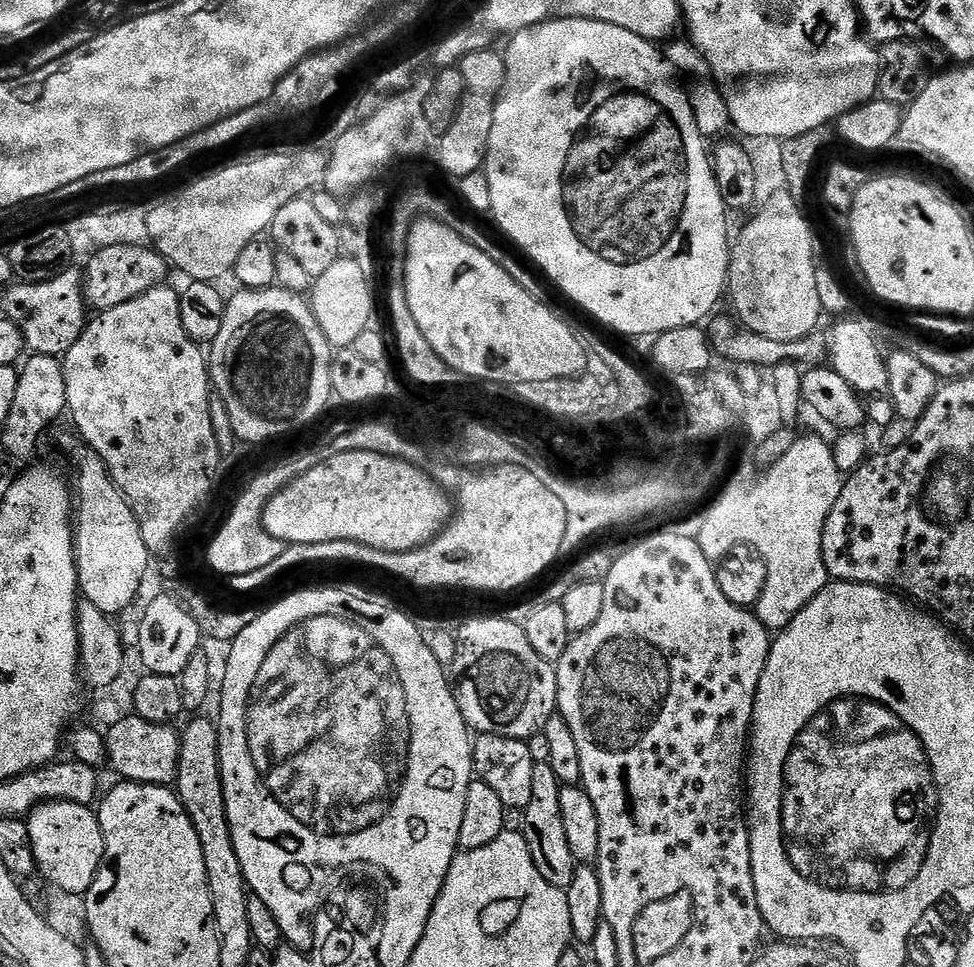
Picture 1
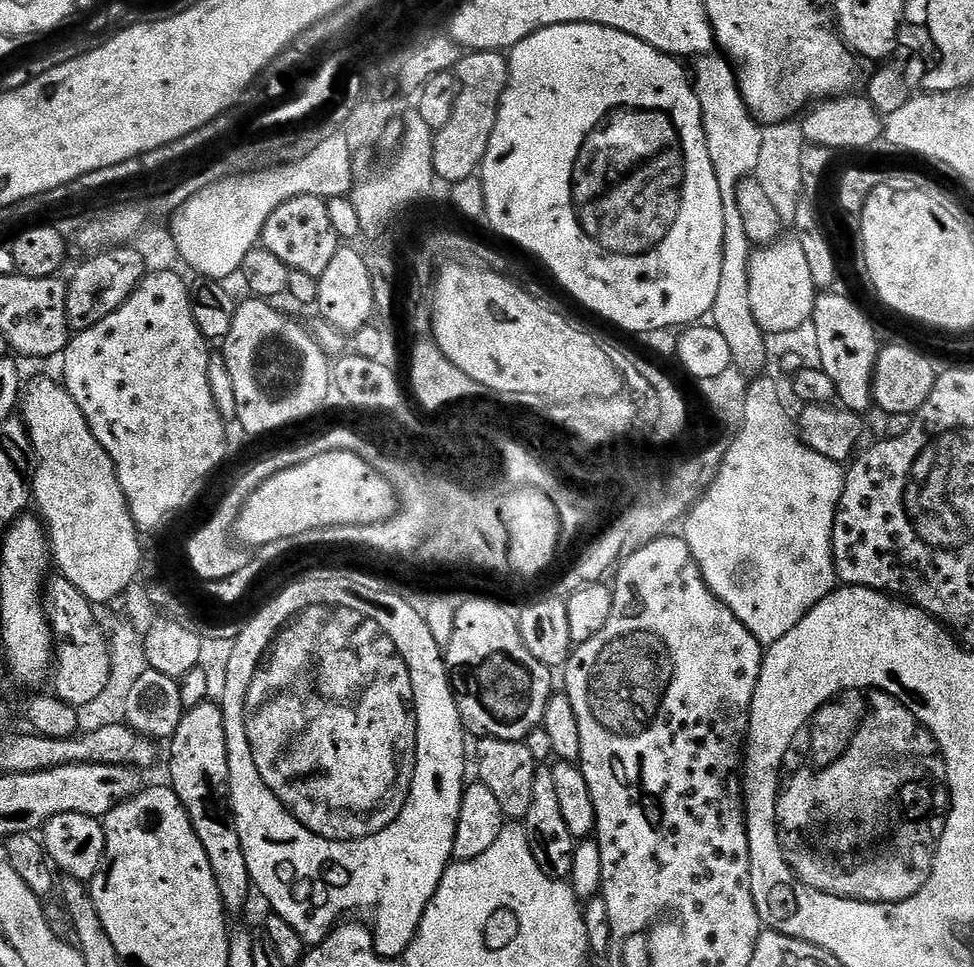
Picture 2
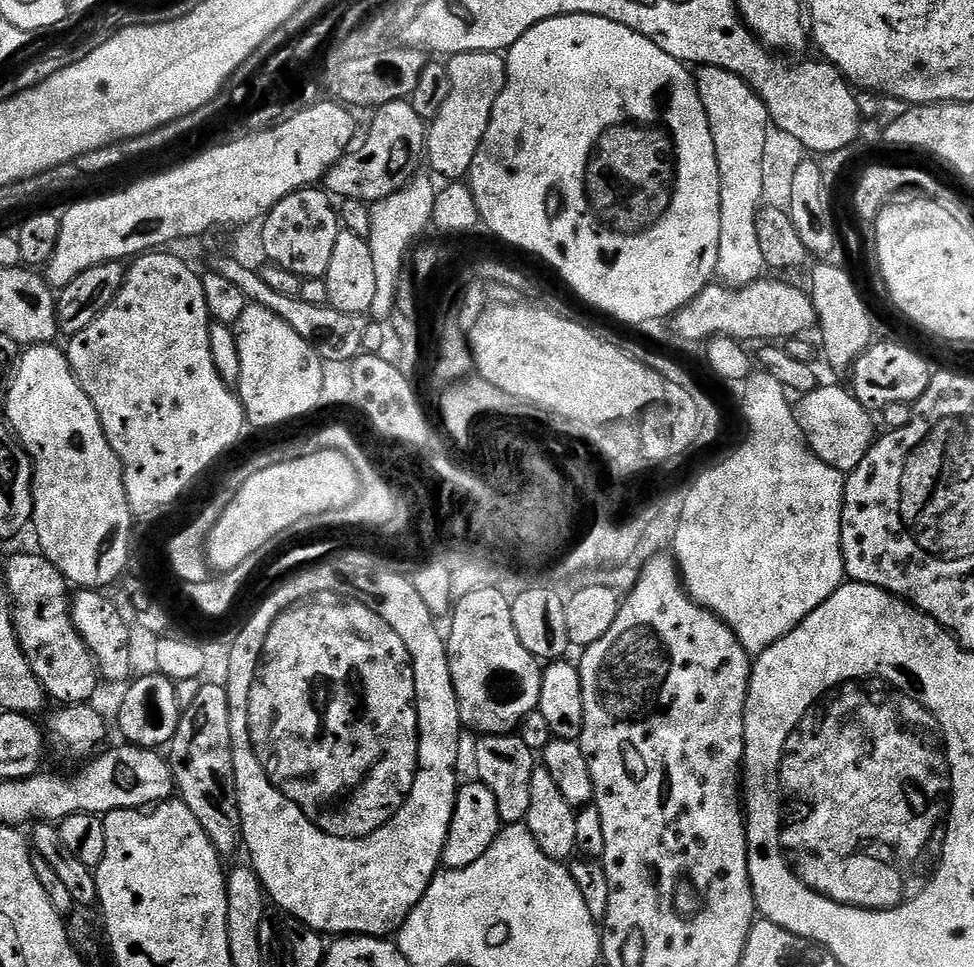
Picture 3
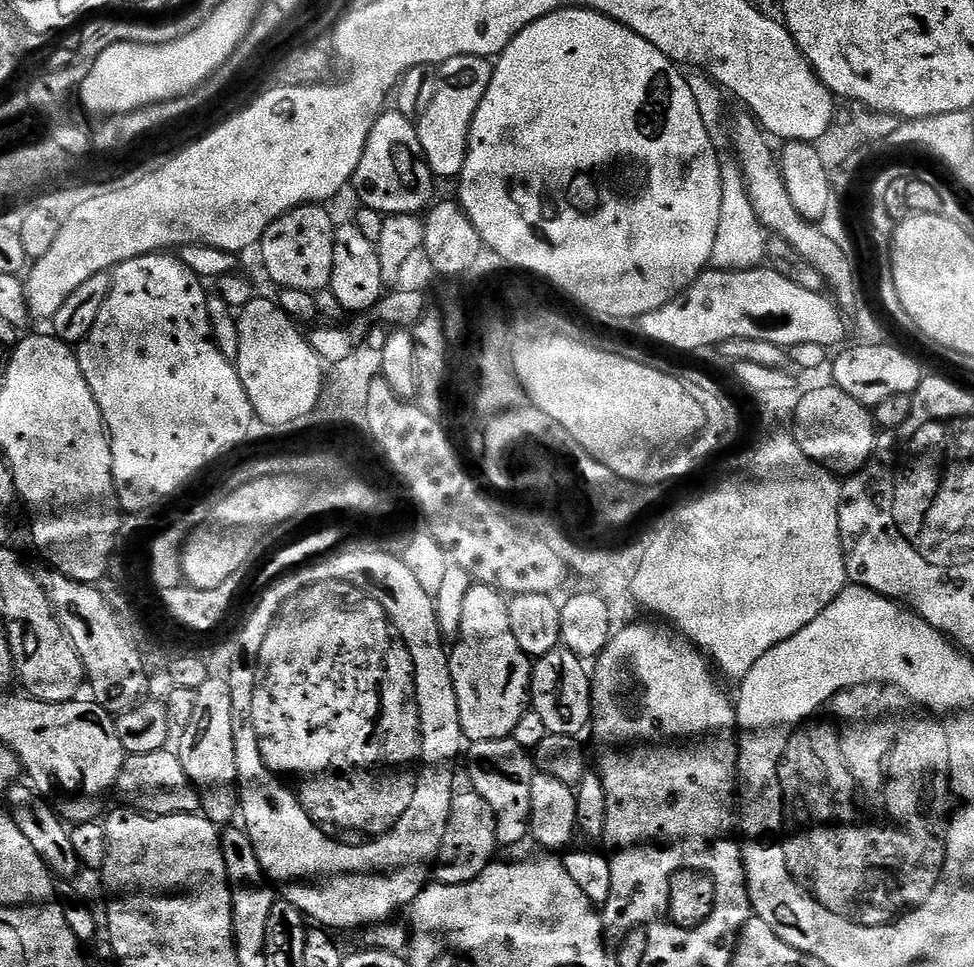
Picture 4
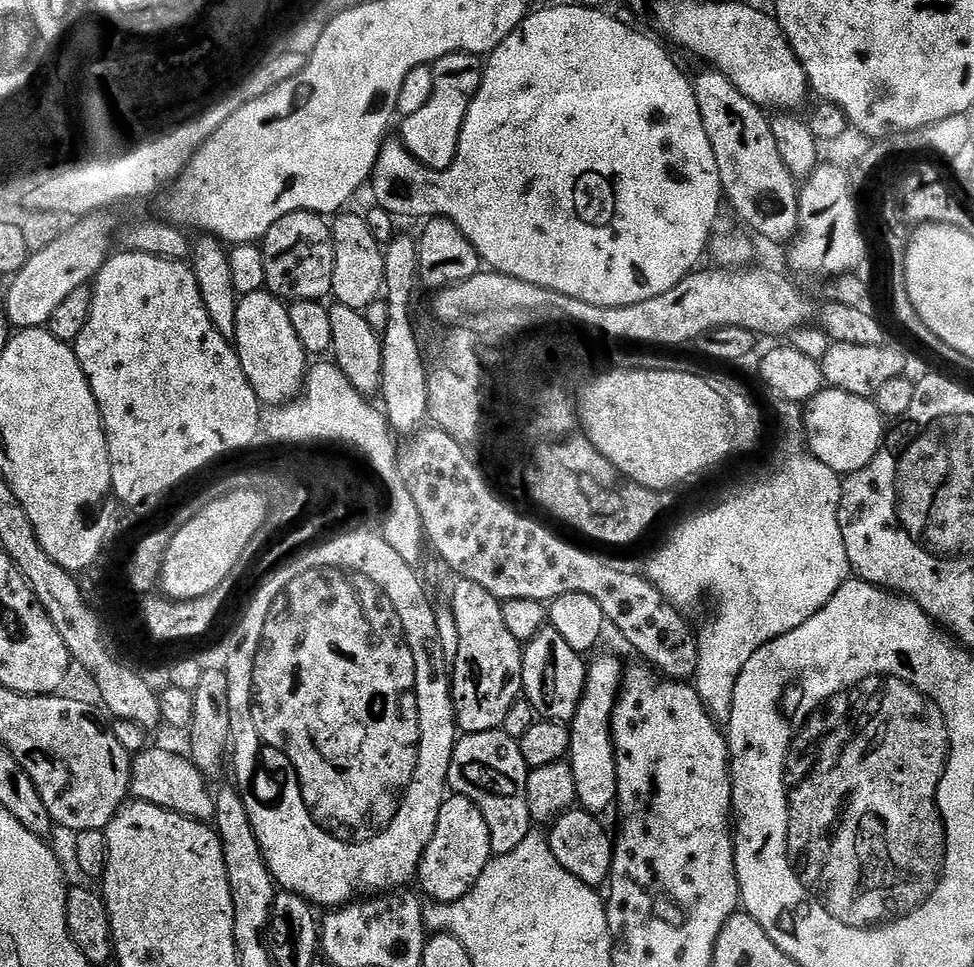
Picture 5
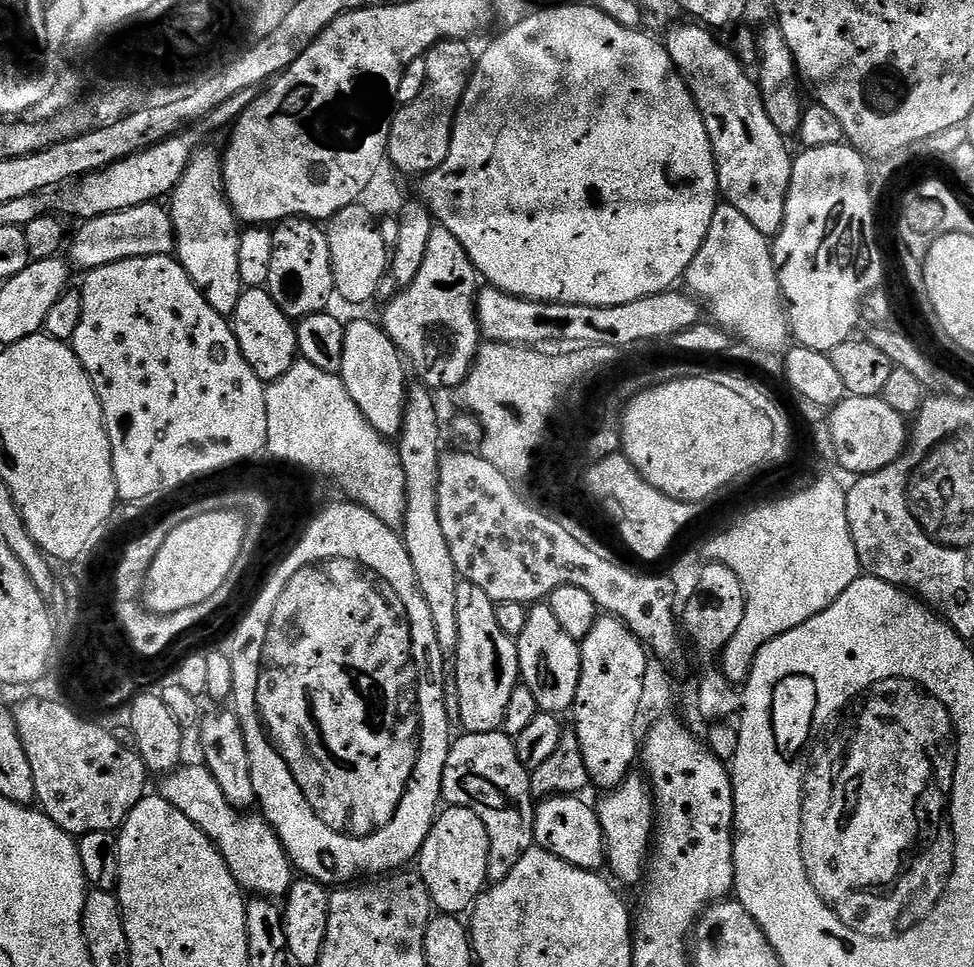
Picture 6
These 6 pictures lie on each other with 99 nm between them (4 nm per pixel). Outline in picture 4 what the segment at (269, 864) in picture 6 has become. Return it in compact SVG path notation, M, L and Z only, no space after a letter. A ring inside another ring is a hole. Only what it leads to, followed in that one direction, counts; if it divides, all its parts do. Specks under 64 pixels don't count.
M172 750L128 756L116 780L115 791L120 792L121 798L124 799L121 801L125 805L144 814L169 816L183 812L193 814L200 812L200 796L196 793L196 787L186 776L186 770L182 768L179 755Z

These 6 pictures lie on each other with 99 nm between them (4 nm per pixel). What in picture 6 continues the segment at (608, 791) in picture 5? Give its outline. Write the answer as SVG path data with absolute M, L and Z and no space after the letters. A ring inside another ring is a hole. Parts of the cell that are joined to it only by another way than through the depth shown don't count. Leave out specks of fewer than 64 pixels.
M607 614L597 615L590 634L586 634L579 645L578 694L572 703L570 717L576 723L574 731L578 746L582 746L582 758L586 761L591 787L611 790L629 776L633 771L632 763L638 760L634 720L650 652L623 621Z

